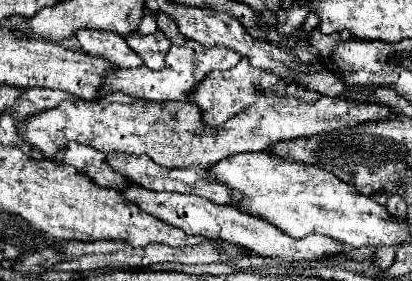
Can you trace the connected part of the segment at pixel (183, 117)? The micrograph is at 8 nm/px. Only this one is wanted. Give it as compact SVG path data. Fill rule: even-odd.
M112 92L96 102L62 102L56 108L28 116L16 124L18 136L38 146L48 158L54 158L60 148L66 148L70 140L96 148L98 152L112 154L136 154L150 156L164 168L188 168L188 166L212 166L228 156L240 152L262 152L280 140L292 140L298 136L312 136L322 132L356 126L368 120L384 120L392 114L390 108L366 102L352 102L346 98L320 96L316 102L304 102L296 98L260 98L250 108L238 112L226 124L210 128L200 122L200 110L188 102L150 102L134 98L124 92Z

